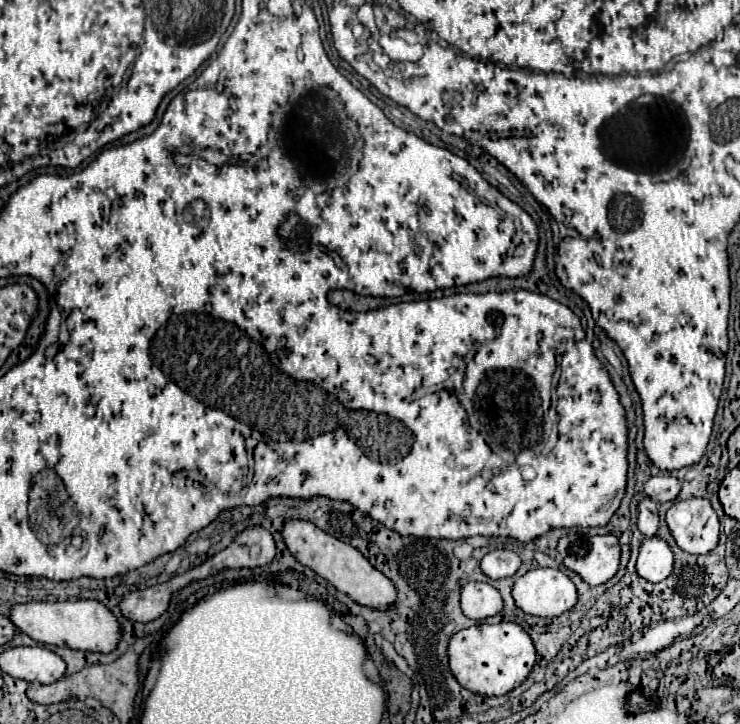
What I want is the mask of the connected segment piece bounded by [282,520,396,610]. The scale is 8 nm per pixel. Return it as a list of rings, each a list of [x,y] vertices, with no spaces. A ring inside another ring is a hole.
[[[288,520],[282,526],[282,538],[284,538],[284,544],[290,550],[290,554],[300,564],[312,568],[316,574],[320,574],[322,578],[332,582],[336,586],[336,590],[348,594],[354,602],[358,602],[362,606],[372,606],[378,610],[384,610],[394,602],[396,588],[392,586],[392,582],[382,572],[372,568],[372,564],[356,548],[352,548],[346,542],[340,542],[338,538],[334,538],[330,534],[324,534],[324,530],[320,530],[314,522]]]

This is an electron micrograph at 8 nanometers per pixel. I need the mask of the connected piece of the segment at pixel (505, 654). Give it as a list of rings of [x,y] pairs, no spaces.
[[[514,622],[480,624],[456,632],[448,644],[450,670],[460,686],[480,696],[502,696],[524,682],[536,662],[530,636]]]

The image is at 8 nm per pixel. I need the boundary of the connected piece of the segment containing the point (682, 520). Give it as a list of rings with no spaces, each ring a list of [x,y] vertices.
[[[706,498],[676,502],[666,512],[666,524],[678,548],[688,554],[708,554],[718,544],[718,516]]]

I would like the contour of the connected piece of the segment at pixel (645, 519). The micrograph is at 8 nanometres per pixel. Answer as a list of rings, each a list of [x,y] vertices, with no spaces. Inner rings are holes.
[[[644,496],[638,504],[638,530],[648,538],[658,530],[658,508],[656,502],[652,502],[648,496]]]

